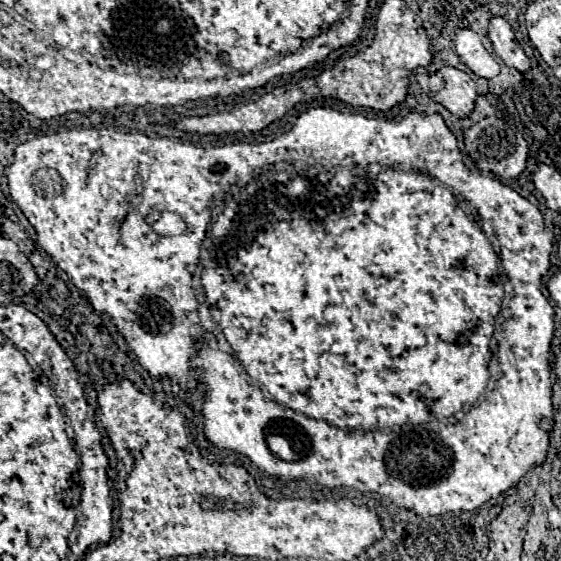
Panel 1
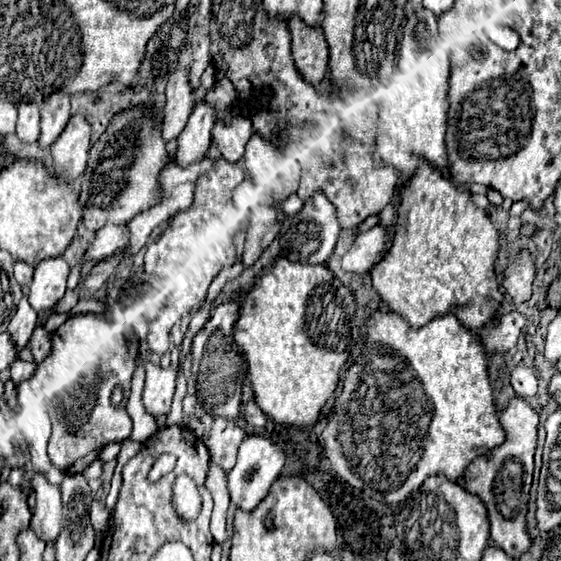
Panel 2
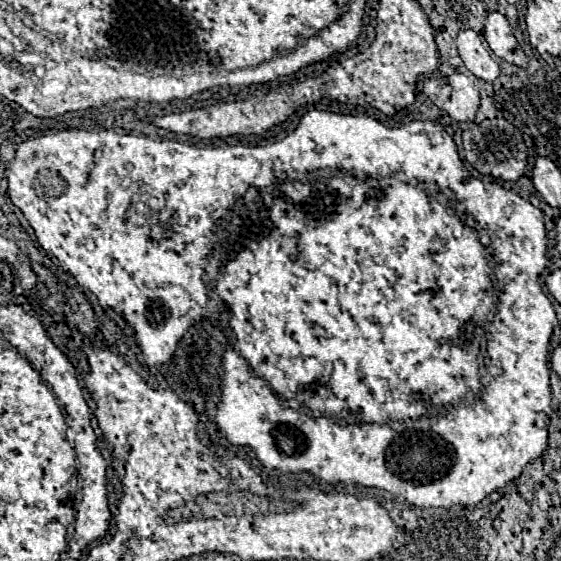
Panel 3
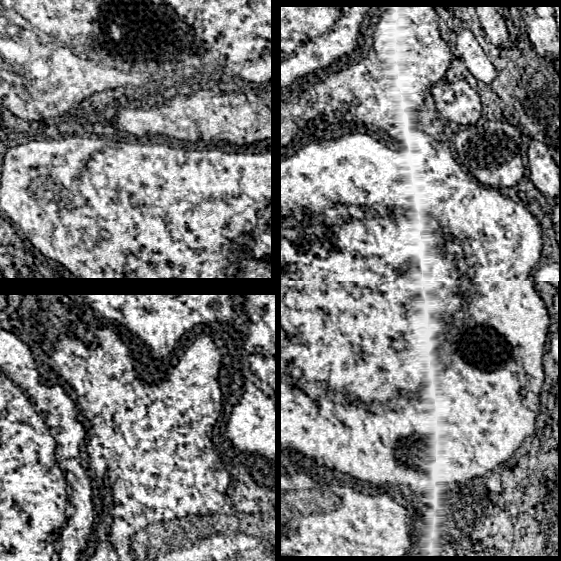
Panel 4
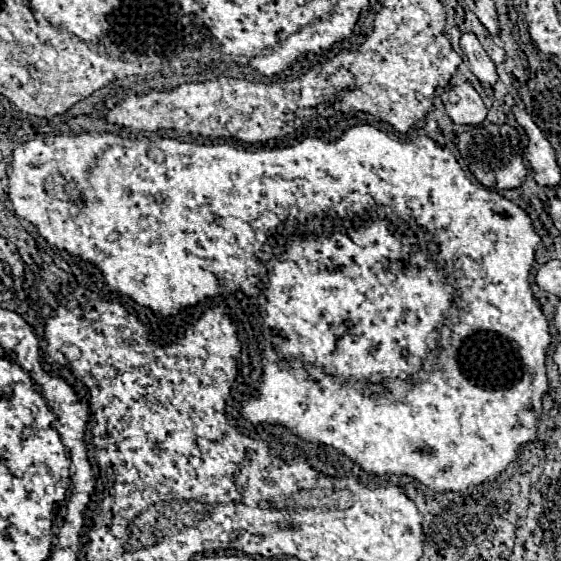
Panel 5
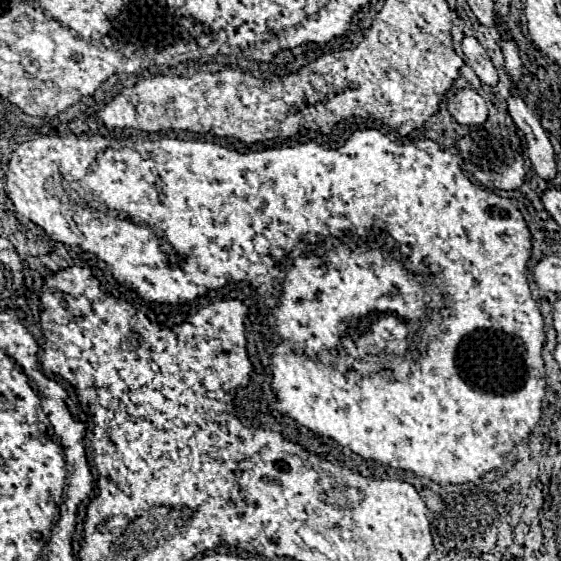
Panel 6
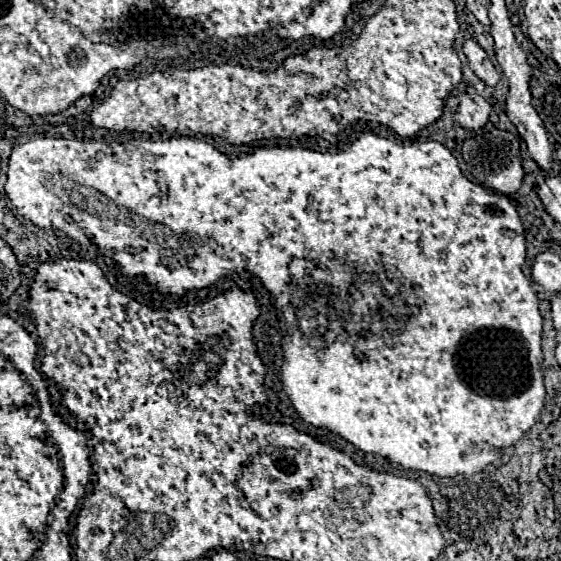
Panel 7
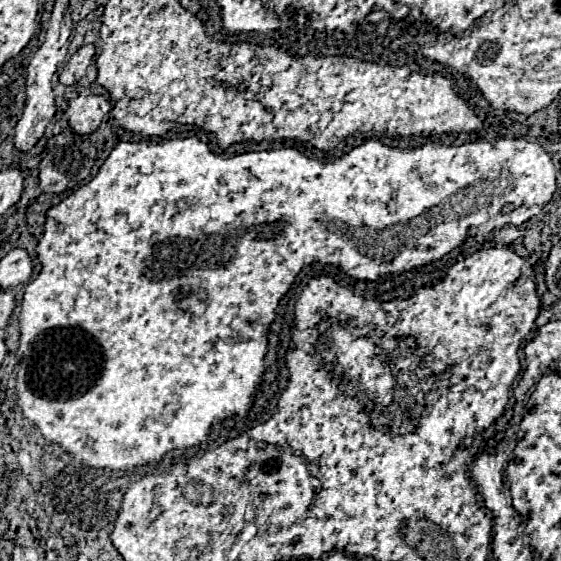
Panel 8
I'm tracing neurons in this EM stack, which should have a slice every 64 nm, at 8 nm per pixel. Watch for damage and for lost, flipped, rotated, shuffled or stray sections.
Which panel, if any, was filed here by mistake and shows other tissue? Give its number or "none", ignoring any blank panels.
2

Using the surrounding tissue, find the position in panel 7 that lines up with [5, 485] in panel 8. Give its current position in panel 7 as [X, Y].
[555, 485]

